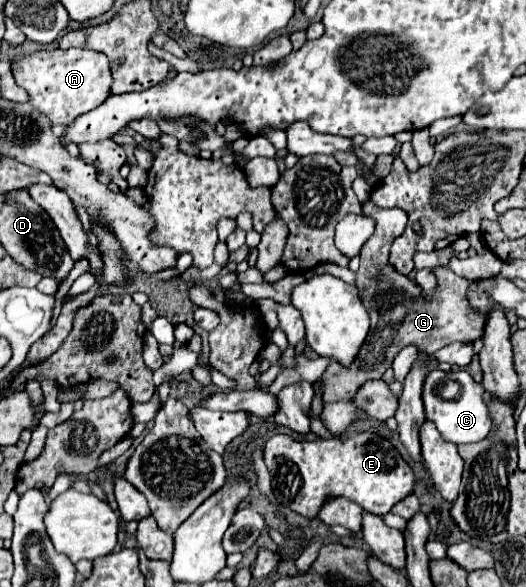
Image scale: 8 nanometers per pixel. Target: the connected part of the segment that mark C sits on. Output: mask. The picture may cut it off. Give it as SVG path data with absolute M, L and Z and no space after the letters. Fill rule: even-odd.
M434 368L424 382L424 408L426 408L426 418L436 424L442 438L448 440L448 442L454 442L454 444L480 442L488 436L488 432L492 428L492 418L490 418L488 406L484 402L484 388L482 388L482 384L474 382L472 376L466 370L442 372L440 368ZM448 380L456 380L462 386L460 396L456 400L444 400L440 396L440 390L444 388L444 384Z

